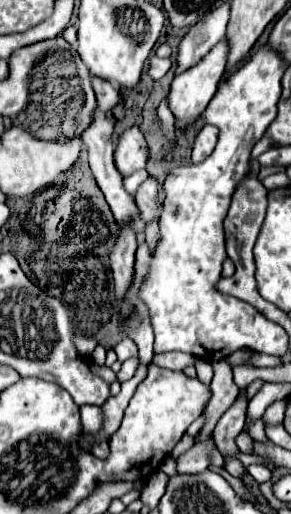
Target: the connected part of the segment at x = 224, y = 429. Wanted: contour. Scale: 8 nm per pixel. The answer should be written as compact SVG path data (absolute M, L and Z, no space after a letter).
M239 396L231 408L219 418L215 430L213 430L213 436L215 436L215 444L219 450L223 450L223 456L225 456L225 470L235 476L235 478L241 478L245 468L243 464L239 462L237 458L237 444L235 444L235 438L241 434L243 430L243 424L245 424L245 414L247 414L247 396Z

